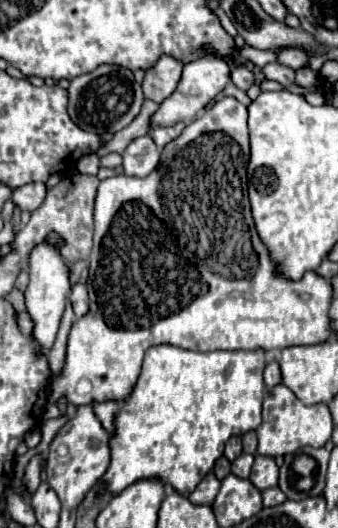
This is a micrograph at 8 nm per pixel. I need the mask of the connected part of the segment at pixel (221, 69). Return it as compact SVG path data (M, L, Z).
M208 56L208 58L200 58L200 60L194 60L194 62L186 64L178 88L176 88L174 94L168 96L168 98L160 104L160 108L152 114L150 126L152 126L152 128L156 128L156 126L174 126L176 122L194 120L196 114L202 112L202 110L206 108L206 104L208 104L210 100L214 100L216 94L220 94L228 82L230 82L230 66L228 66L226 62L222 62L220 58Z

